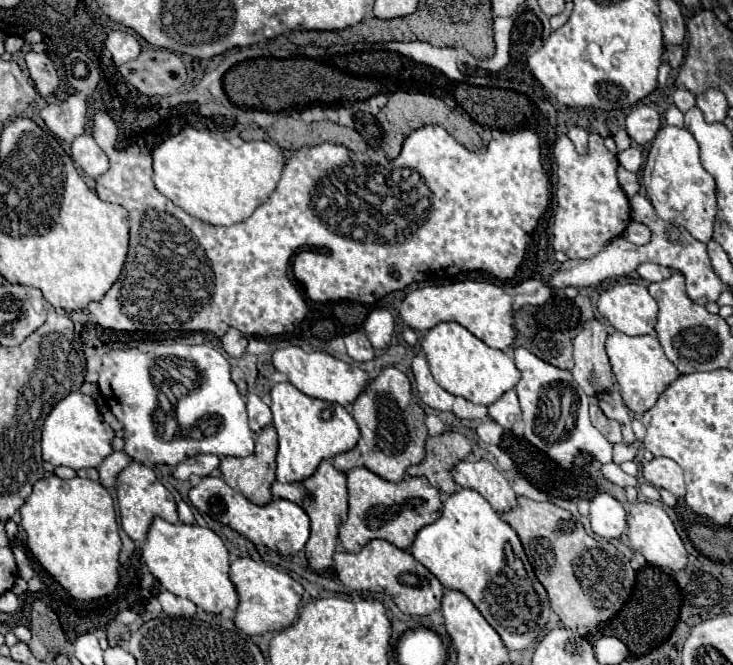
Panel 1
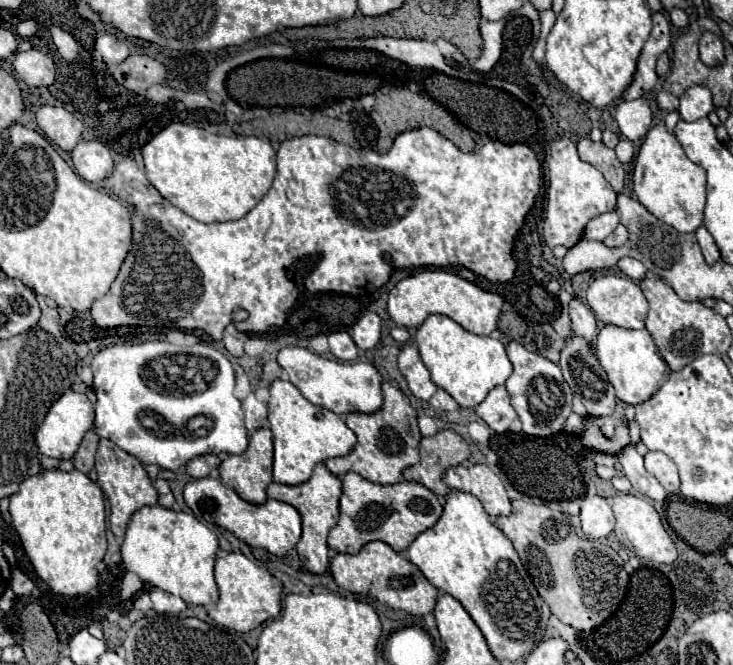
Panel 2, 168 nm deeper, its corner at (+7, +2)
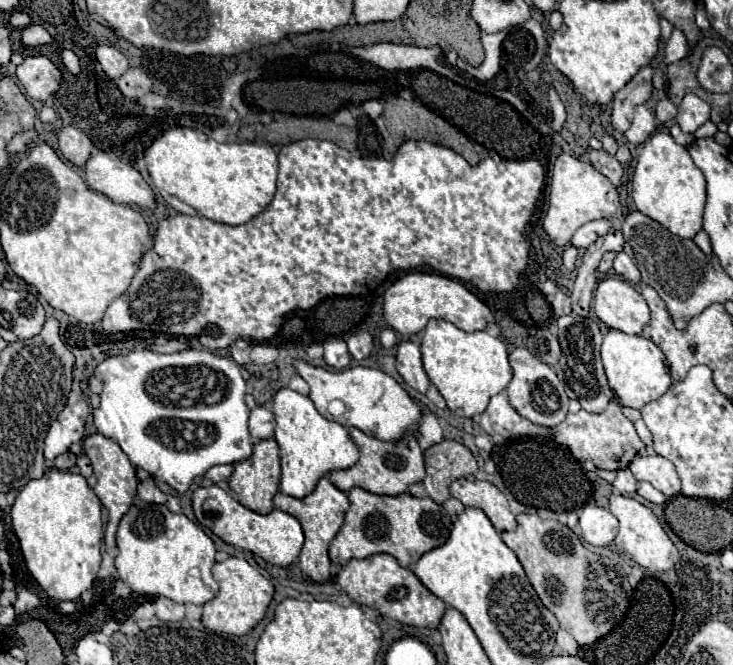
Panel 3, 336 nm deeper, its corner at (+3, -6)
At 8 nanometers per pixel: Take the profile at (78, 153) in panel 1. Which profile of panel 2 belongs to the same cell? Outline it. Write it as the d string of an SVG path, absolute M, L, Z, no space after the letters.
M80 141L70 155L78 175L90 183L102 183L114 169L114 159L100 141Z

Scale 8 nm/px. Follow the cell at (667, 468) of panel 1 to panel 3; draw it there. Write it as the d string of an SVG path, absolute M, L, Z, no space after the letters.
M636 455L628 469L634 473L638 481L652 483L658 491L662 491L666 497L680 495L680 477L676 473L676 467L672 461L654 455L654 457L640 457Z

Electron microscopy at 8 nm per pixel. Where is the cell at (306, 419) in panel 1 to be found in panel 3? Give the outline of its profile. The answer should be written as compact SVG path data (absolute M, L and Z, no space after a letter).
M284 387L274 397L274 417L276 417L276 441L280 445L281 475L280 491L292 497L306 497L316 487L318 479L334 469L348 469L358 461L358 447L350 439L348 431L326 417L322 417L314 403Z

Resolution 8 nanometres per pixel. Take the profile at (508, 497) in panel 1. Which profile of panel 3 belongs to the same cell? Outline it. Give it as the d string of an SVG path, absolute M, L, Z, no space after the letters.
M456 479L450 487L450 495L460 499L466 507L482 509L498 531L514 531L518 525L508 509L504 493L490 481Z

